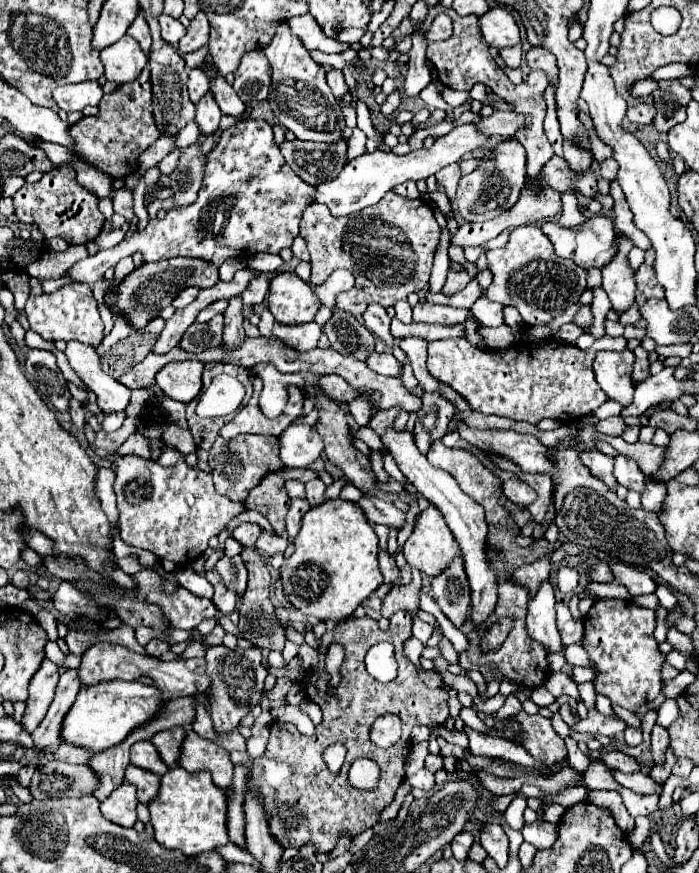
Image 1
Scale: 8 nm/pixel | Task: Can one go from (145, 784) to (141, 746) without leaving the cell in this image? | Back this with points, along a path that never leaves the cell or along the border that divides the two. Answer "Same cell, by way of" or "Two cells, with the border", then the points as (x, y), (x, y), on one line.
Two cells, with the border (130, 764), (161, 776)

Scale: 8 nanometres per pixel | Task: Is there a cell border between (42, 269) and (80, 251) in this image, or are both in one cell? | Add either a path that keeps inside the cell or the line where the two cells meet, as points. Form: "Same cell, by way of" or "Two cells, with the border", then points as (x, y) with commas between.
Same cell, by way of (60, 260)

